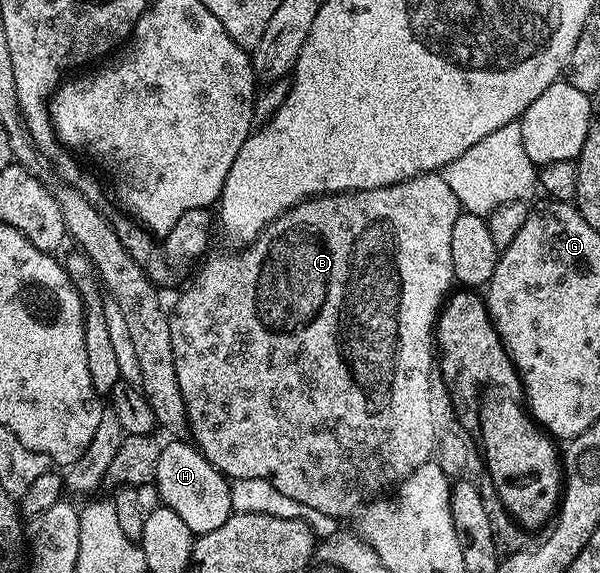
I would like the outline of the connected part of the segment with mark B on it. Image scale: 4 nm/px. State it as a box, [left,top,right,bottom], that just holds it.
[170,173,460,520]

